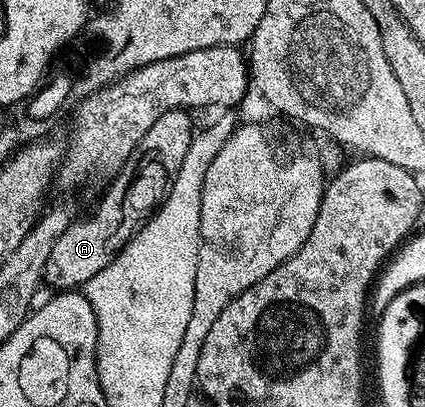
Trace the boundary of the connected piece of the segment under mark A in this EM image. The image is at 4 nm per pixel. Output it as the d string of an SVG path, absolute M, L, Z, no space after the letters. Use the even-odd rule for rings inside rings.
M174 110L161 115L143 134L139 146L131 154L121 171L108 181L105 193L90 216L74 219L63 234L51 246L43 277L53 290L77 290L86 284L103 266L107 266L123 250L123 246L167 202L179 170L183 170L183 158L187 158L195 135L193 120L188 111Z

